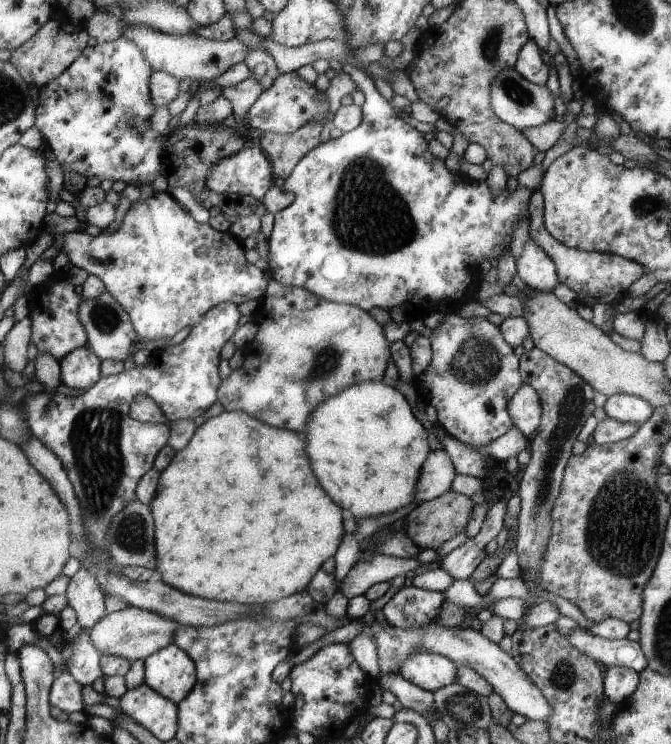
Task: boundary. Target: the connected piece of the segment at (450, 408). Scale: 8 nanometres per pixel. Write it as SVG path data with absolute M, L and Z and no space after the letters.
M456 310L432 330L429 339L432 362L413 382L418 398L436 408L437 420L450 436L472 447L490 446L496 438L502 437L512 428L514 422L509 410L510 402L524 385L515 348L504 340L501 330L492 322L478 317L462 318Z

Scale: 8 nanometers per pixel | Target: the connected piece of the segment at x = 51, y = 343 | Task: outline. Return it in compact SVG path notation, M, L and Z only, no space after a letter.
M65 275L46 278L42 282L29 314L32 320L31 340L39 352L52 354L56 360L62 360L71 351L84 347L90 341L87 328L79 320L79 308L82 304L83 296L74 292L74 286L68 284Z

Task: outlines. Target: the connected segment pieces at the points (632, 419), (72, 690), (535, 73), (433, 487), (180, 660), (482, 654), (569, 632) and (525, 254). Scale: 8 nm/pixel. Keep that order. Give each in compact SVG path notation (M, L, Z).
M613 394L608 397L603 410L608 417L621 423L644 424L652 418L654 407L651 402L629 394Z
M66 670L58 674L50 687L49 703L51 707L64 712L83 712L82 685Z
M531 38L527 44L520 49L519 58L515 64L515 69L532 84L546 86L548 82L548 64L542 60L542 54L538 50L539 45Z
M444 448L432 451L423 465L413 501L423 503L448 492L456 475L448 452Z
M174 643L153 652L143 661L144 682L175 704L183 701L196 686L198 671L195 661Z
M373 620L371 625L362 628L362 632L370 632L374 636L374 642L378 646L378 662L380 662L380 674L400 674L400 666L404 660L414 652L432 652L452 659L456 664L466 664L474 668L493 686L509 709L516 714L522 714L527 720L540 720L546 723L552 717L552 706L548 699L540 692L540 689L530 680L530 677L514 662L514 659L500 648L498 642L490 640L480 631L468 626L468 628L444 627L438 622L430 622L420 628L398 628L389 623L380 624Z
M563 613L554 624L560 634L569 638L578 650L584 651L584 654L596 659L601 665L634 669L638 673L648 667L648 660L639 642L627 638L610 640L593 635L580 627L570 614Z
M532 238L524 244L515 264L518 276L534 290L553 292L559 282L556 265Z

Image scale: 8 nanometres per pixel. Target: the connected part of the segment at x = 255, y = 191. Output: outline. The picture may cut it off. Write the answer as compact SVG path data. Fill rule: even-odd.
M244 147L210 168L206 186L218 194L234 192L262 200L272 187L272 167L261 147Z

